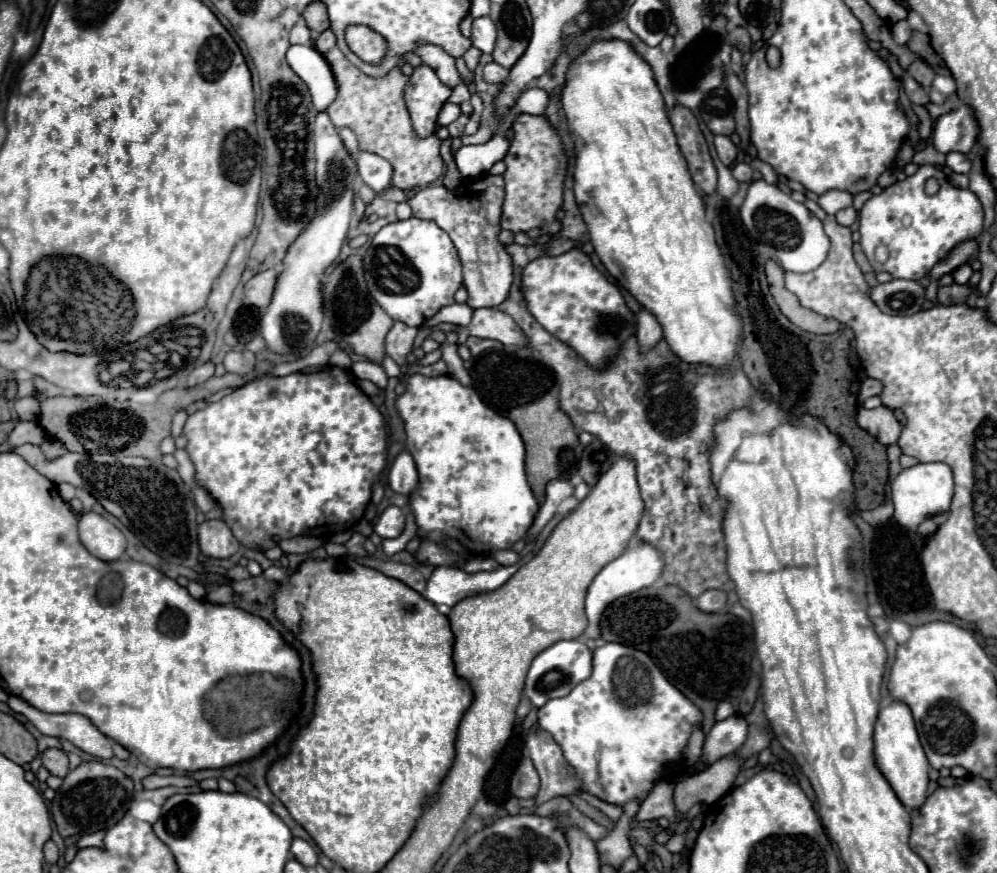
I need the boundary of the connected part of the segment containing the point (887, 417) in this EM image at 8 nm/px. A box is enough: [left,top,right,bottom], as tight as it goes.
[857,406,901,446]

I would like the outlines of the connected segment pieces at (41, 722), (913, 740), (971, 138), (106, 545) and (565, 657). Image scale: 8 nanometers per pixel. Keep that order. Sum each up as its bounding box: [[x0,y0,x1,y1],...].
[[7,696,113,760],[875,702,929,810],[933,104,977,154],[79,512,125,562],[523,640,593,708]]

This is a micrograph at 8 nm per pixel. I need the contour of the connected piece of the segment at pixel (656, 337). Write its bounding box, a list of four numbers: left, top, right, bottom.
[637,310,663,352]

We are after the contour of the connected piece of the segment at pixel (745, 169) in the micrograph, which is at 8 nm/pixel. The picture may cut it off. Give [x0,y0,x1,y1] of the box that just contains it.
[733,162,753,182]

